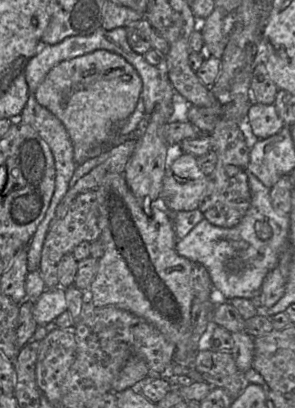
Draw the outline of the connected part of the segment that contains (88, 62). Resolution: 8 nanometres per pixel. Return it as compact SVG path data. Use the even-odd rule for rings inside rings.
M101 49L58 63L48 72L43 82L36 89L35 98L41 106L48 109L62 122L72 141L74 162L76 163L76 165L81 165L85 163L88 159L90 159L91 152L93 152L95 149L107 147L108 145L110 145L110 142L112 142L116 138L119 128L135 110L137 102L140 98L141 91L142 79L136 69L119 54Z

